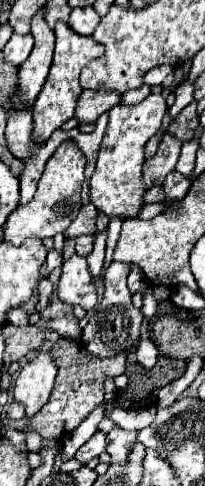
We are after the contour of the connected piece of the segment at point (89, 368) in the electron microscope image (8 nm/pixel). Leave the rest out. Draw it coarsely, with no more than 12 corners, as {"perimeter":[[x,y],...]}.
{"perimeter":[[60,339],[50,401],[32,417],[46,439],[72,433],[104,401],[124,353],[100,359]]}

